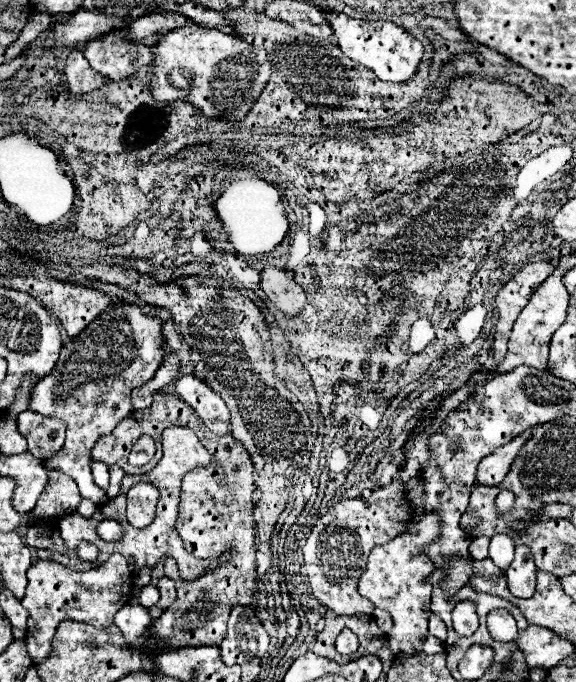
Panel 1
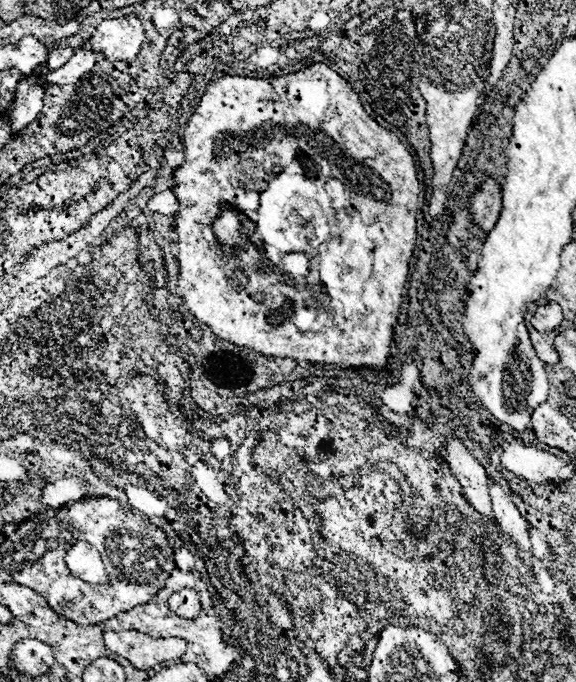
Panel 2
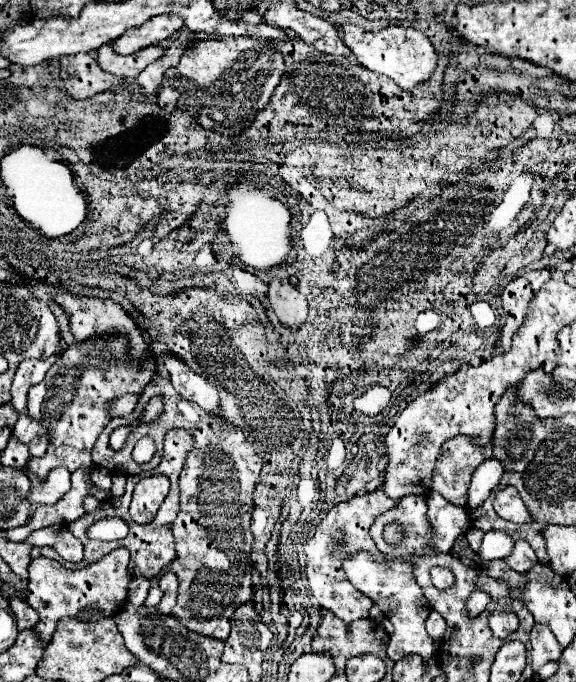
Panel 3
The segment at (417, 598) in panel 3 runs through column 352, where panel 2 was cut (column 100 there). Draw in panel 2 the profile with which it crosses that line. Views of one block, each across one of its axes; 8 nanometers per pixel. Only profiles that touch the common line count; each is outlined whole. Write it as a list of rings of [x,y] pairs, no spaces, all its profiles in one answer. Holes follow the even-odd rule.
[[[80,540],[76,542],[64,556],[66,560],[66,566],[70,568],[70,572],[74,576],[78,576],[80,580],[84,582],[90,582],[90,584],[108,584],[108,574],[106,574],[106,568],[104,568],[104,562],[100,558],[100,552]]]

